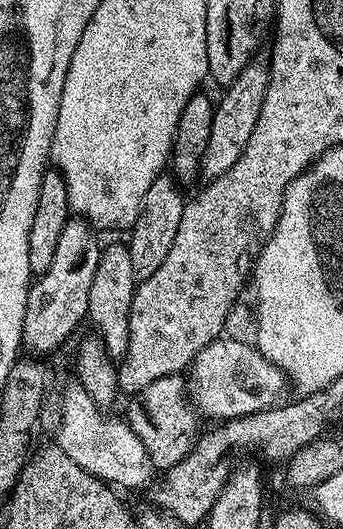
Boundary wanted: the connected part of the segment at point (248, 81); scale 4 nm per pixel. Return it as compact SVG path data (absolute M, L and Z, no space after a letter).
M255 57L240 72L235 82L225 87L226 94L217 99L212 116L212 136L208 136L208 148L204 152L204 160L200 171L201 177L206 180L219 178L248 148L248 140L252 137L252 128L256 128L256 120L260 120L260 108L264 108L264 92L268 92L270 79L270 63L265 57Z

